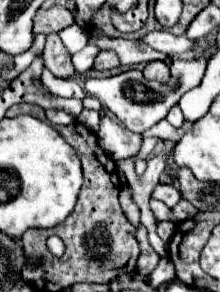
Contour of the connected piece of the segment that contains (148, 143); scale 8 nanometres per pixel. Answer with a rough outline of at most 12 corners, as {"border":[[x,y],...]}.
{"border":[[144,138],[139,153],[131,157],[134,162],[146,159],[153,151],[159,139]]}

